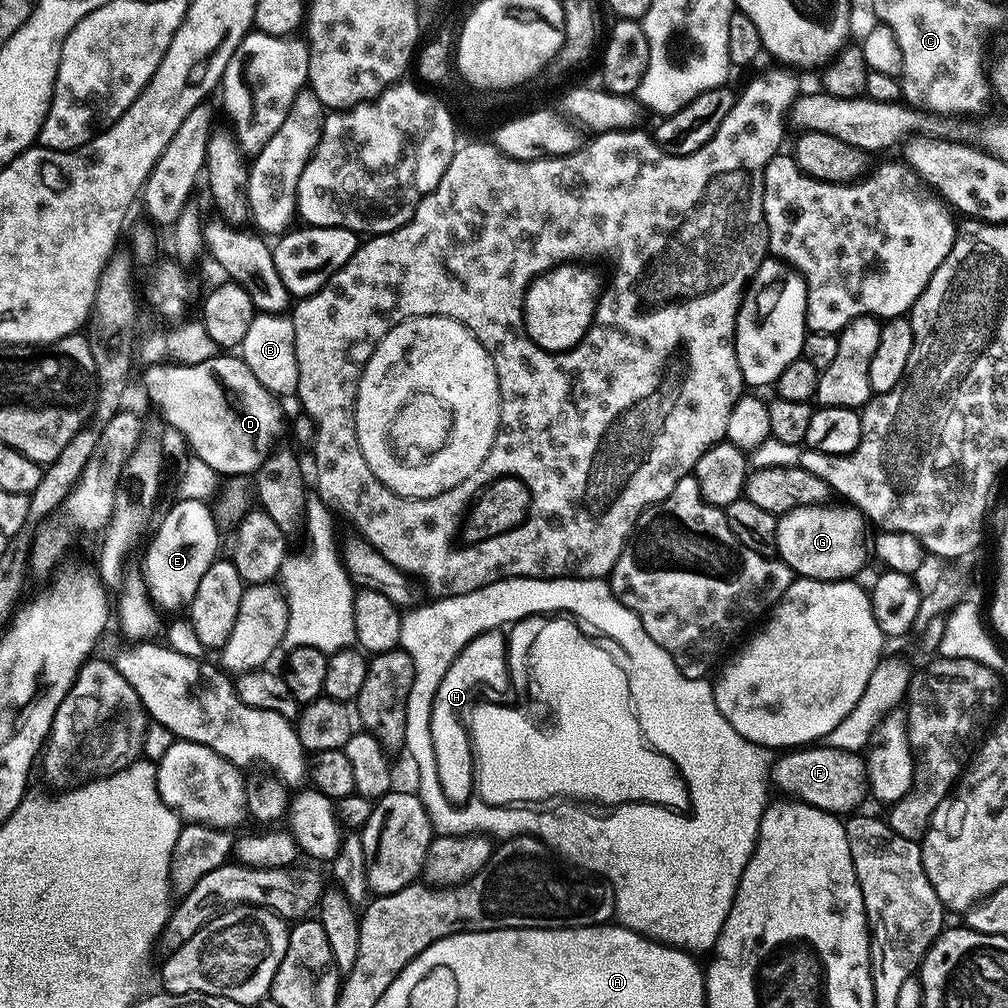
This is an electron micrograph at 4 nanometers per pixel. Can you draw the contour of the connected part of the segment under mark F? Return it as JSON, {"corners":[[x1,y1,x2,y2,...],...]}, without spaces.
{"corners":[[801,746,788,750,775,761,770,773,773,785,781,788,781,793,797,800,803,800,811,808,820,808,833,814,852,814,869,795,868,769,863,755,844,749,830,749,821,746]]}

